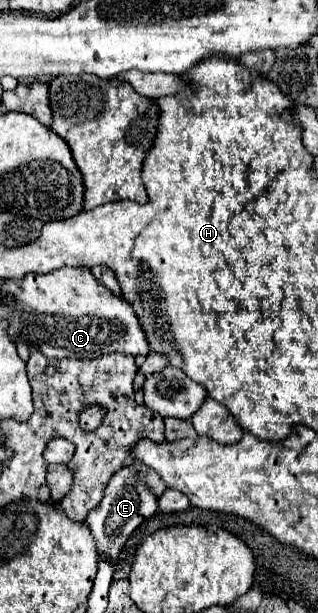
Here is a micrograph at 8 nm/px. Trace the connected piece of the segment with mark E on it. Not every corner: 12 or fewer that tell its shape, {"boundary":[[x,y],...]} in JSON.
{"boundary":[[133,469],[113,475],[83,525],[111,565],[157,511]]}

